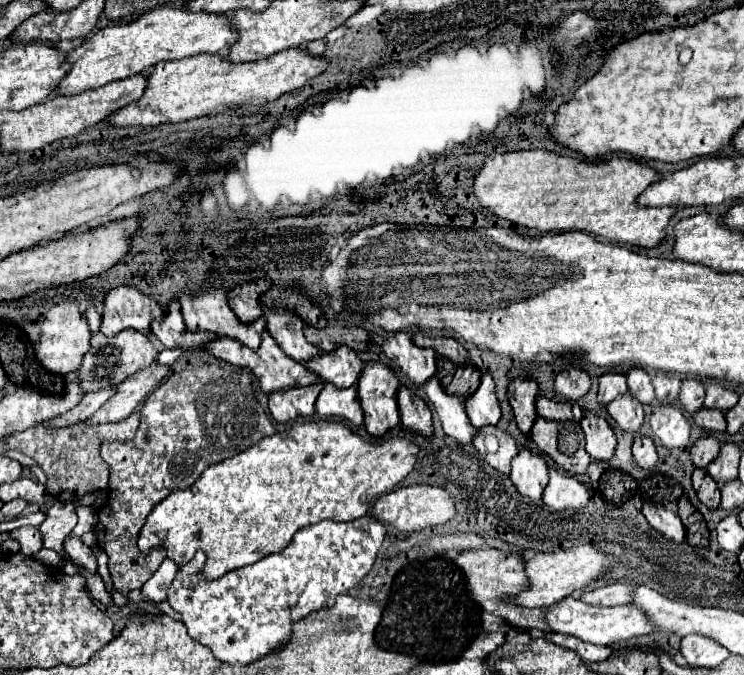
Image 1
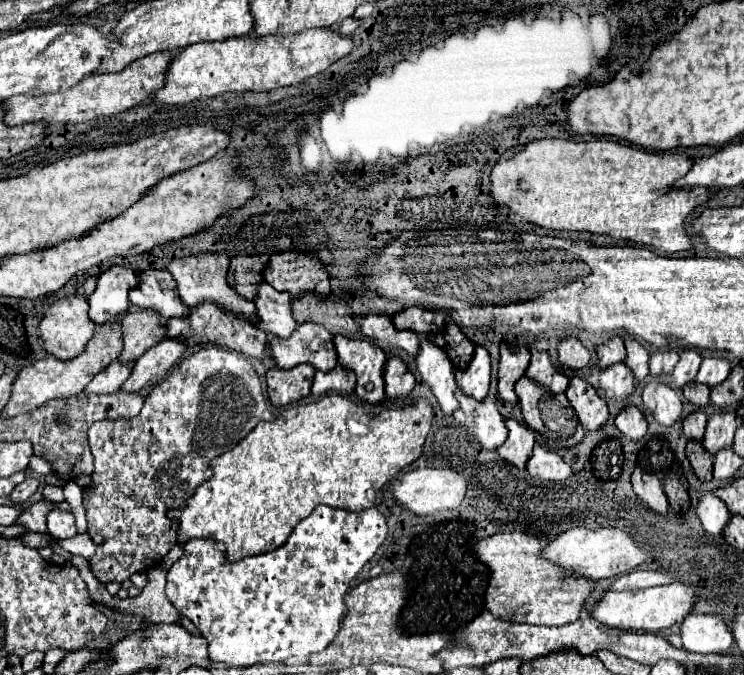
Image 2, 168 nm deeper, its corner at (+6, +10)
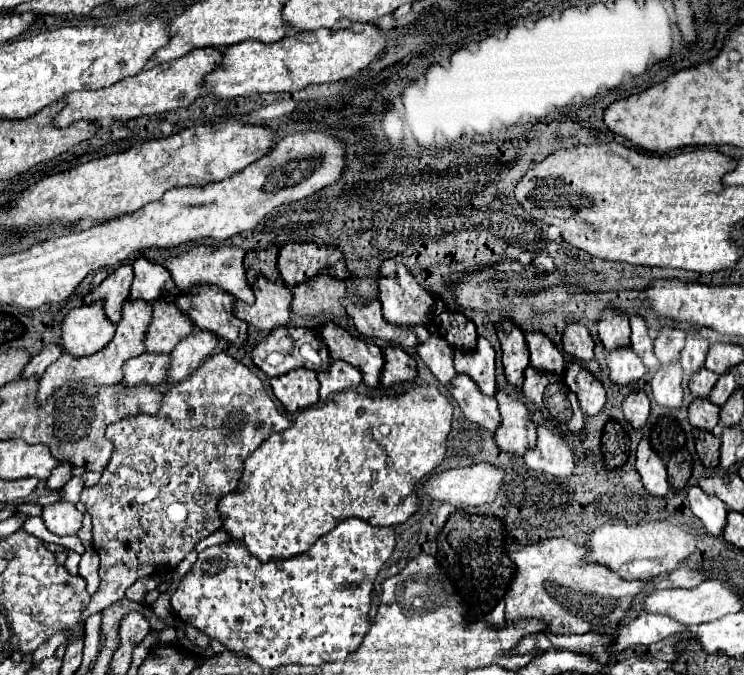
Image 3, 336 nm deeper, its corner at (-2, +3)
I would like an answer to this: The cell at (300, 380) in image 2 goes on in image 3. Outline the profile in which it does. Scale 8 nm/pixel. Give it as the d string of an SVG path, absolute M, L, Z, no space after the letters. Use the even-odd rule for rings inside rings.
M296 368L288 374L270 378L270 384L286 412L298 412L318 402L318 378L314 370Z

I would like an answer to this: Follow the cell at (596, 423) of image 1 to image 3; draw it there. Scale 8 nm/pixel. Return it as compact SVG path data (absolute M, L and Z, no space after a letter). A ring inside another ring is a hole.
M568 364L564 372L564 382L568 384L570 392L578 396L580 408L586 416L596 416L604 410L606 404L606 390L600 380L596 380L586 368L580 364Z

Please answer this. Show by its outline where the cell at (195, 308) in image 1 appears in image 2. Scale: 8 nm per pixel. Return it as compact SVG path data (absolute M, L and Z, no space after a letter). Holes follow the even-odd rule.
M198 253L198 255L192 255L192 257L174 259L166 269L176 279L180 299L188 307L194 307L200 301L206 301L208 299L208 301L216 301L218 305L224 305L224 309L228 309L228 311L242 313L242 315L248 317L248 315L252 315L256 311L256 305L252 301L248 301L248 299L238 297L238 293L228 285L228 281L226 281L228 265L230 265L228 255L222 255L222 253Z

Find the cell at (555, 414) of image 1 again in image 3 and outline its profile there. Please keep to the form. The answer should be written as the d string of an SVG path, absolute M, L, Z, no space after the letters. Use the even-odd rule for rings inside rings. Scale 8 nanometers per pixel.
M526 334L526 344L530 352L530 364L538 370L564 376L566 360L558 348L544 334Z

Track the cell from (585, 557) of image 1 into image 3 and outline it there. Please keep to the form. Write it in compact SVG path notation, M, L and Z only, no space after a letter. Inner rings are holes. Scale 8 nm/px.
M650 522L642 526L628 526L628 524L604 524L598 526L586 544L588 560L592 564L602 564L608 570L616 572L624 580L650 580L662 574L672 572L680 560L688 558L694 552L694 538L684 530L664 524L664 522Z

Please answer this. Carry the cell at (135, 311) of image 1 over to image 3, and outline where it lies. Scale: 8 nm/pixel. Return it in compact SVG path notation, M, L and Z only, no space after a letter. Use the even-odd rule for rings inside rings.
M122 264L118 270L108 274L108 278L92 288L92 292L84 298L86 304L100 302L104 306L104 314L112 324L118 324L122 318L122 304L130 296L130 286L134 280L134 270L130 264Z

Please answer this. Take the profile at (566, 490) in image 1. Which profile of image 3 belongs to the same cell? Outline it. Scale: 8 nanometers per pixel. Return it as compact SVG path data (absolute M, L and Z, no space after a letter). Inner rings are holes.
M538 426L536 448L524 454L524 462L530 470L550 474L554 478L568 478L574 470L572 450L566 446L562 436L544 426Z

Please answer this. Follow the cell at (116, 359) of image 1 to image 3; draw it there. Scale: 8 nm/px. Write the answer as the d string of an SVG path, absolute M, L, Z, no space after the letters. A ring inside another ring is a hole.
M158 300L154 304L152 322L146 330L144 346L150 354L168 354L172 348L194 330L186 314L182 314L174 302Z

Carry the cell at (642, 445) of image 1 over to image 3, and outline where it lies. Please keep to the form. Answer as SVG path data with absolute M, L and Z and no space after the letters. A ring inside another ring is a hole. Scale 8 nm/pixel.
M634 392L634 394L630 394L624 400L622 410L624 410L624 418L628 420L628 424L632 428L640 430L648 422L648 416L650 416L650 400L646 398L644 392Z

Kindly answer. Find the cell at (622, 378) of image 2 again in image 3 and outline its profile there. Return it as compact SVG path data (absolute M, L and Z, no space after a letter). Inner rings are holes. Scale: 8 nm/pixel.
M622 348L622 352L610 352L606 356L610 380L616 386L630 386L642 380L646 374L646 368L642 360L632 352L632 348Z

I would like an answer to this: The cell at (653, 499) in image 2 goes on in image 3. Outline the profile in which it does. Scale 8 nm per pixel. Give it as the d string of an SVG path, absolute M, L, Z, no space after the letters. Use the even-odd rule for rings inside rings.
M642 440L638 444L638 460L636 460L636 470L642 476L644 488L656 496L656 498L666 498L668 494L668 482L666 482L666 468L656 456L648 444L648 440Z

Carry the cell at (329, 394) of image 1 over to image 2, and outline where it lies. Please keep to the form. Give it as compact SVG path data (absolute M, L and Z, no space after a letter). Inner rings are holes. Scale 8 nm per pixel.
M342 365L334 367L332 371L316 371L314 383L312 383L312 395L318 397L322 393L336 391L340 395L350 395L356 385L356 375L350 369L344 369Z

